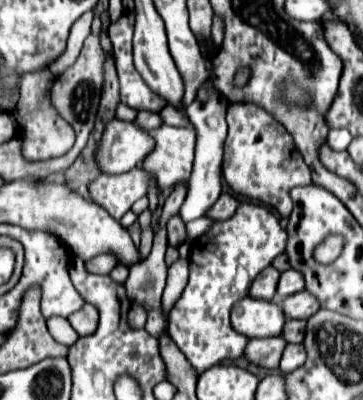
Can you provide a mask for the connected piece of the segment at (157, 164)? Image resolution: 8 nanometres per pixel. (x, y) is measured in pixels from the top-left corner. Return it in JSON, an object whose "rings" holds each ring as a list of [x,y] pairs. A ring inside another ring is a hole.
{"rings":[[[163,124],[151,130],[155,136],[155,152],[143,160],[143,168],[157,174],[159,192],[175,188],[177,184],[187,184],[193,172],[193,156],[197,132],[193,128],[173,128]]]}

